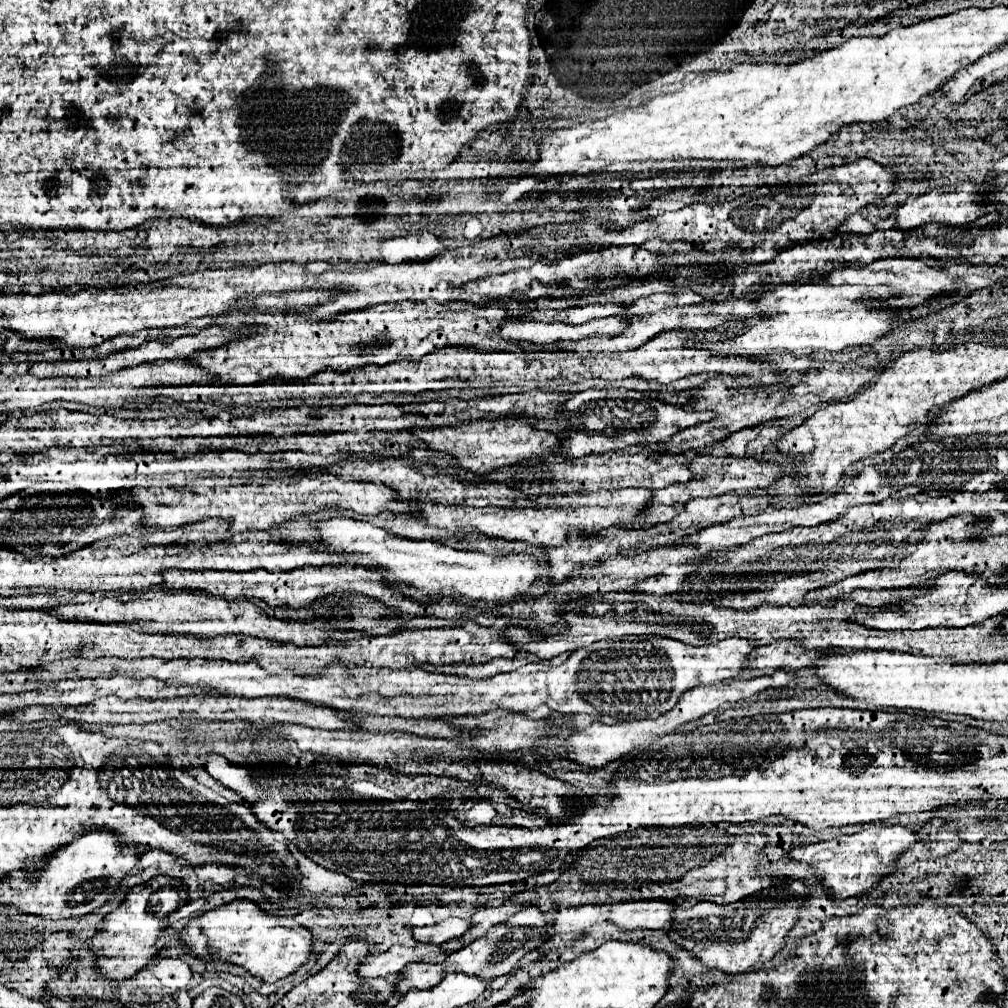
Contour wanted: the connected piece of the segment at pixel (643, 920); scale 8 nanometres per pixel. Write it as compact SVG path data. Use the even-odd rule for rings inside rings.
M665 899L615 903L609 921L623 929L669 929L671 915L675 915L677 909L673 901Z

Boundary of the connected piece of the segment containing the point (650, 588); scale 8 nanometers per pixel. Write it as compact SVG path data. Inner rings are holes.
M671 565L665 569L661 575L655 575L643 583L637 583L635 591L641 593L655 593L655 595L665 595L665 593L679 593L681 583L687 575L687 565Z

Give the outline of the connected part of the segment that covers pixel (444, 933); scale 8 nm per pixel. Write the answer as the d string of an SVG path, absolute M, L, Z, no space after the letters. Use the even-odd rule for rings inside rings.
M449 917L445 921L429 925L429 927L413 927L413 937L423 943L447 943L447 941L463 935L469 927L471 927L469 919Z

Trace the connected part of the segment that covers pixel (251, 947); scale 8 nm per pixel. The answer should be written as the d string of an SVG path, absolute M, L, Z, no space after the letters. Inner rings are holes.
M227 905L207 911L201 917L191 919L183 931L183 945L189 947L197 957L221 959L241 965L251 975L263 981L275 983L277 979L295 973L313 955L313 933L303 925L291 925L291 917L271 915L263 909L253 911L229 911Z

